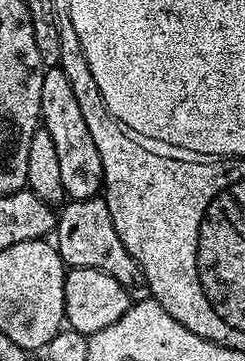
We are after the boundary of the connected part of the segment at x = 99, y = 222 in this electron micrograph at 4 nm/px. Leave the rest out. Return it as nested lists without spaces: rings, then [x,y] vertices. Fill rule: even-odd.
[[[101,196],[76,198],[68,201],[63,208],[64,210],[60,209],[57,214],[53,242],[58,249],[59,255],[63,257],[64,263],[71,268],[77,266],[81,268],[97,268],[101,272],[113,276],[113,280],[117,280],[117,284],[121,284],[126,288],[132,299],[142,300],[151,297],[151,289],[147,287],[146,282],[143,280],[143,274],[139,271],[137,260],[133,260],[133,256],[129,256],[129,248],[125,248],[125,244],[121,244],[121,236],[117,236],[117,228],[113,228],[113,216],[109,216],[109,204],[107,201]]]

